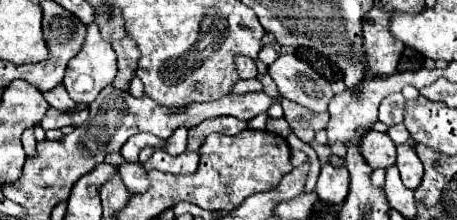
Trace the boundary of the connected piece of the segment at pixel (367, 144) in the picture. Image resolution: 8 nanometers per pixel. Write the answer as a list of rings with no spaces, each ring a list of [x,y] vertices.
[[[368,131],[360,141],[360,155],[368,161],[370,167],[390,167],[396,161],[396,145],[386,133]]]

